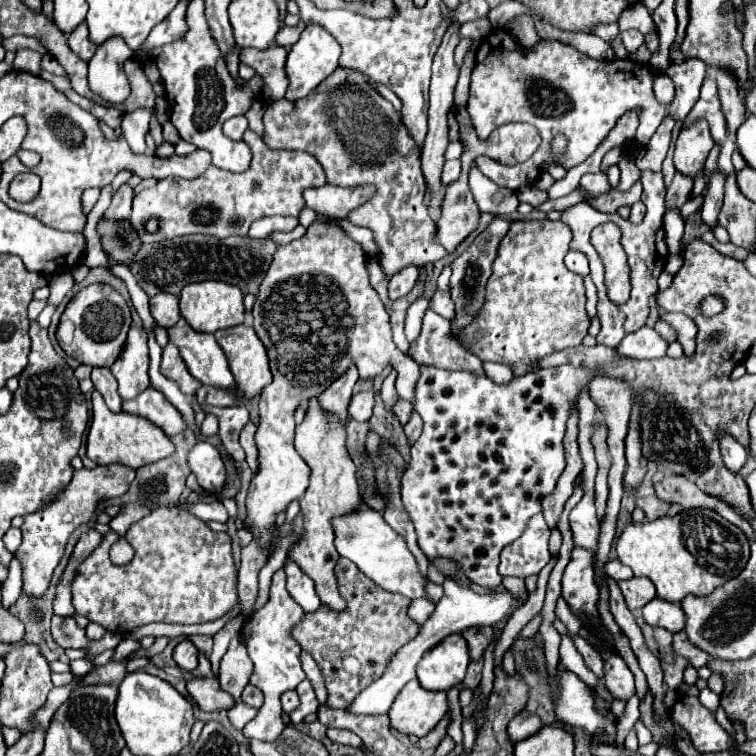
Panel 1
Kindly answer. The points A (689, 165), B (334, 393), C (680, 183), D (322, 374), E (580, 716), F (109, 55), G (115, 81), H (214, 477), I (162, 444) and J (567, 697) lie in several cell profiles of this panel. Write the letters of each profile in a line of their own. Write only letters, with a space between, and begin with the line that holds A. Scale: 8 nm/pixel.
A
B
C
D
E J
F G
H
I

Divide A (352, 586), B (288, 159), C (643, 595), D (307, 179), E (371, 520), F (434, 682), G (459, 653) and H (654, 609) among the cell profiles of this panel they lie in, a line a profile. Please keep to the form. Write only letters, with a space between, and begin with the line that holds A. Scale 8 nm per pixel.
A
B D
C
E
F G
H

